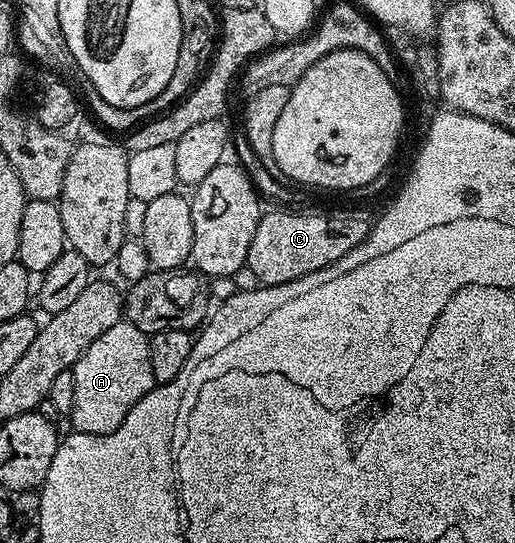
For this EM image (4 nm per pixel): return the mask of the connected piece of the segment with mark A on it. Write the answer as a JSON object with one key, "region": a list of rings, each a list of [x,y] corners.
{"region":[[[120,321],[93,339],[82,356],[74,362],[72,376],[74,388],[70,391],[70,423],[75,432],[83,435],[107,435],[121,425],[124,417],[155,387],[150,364],[150,340],[147,332],[136,329],[136,325]]]}

